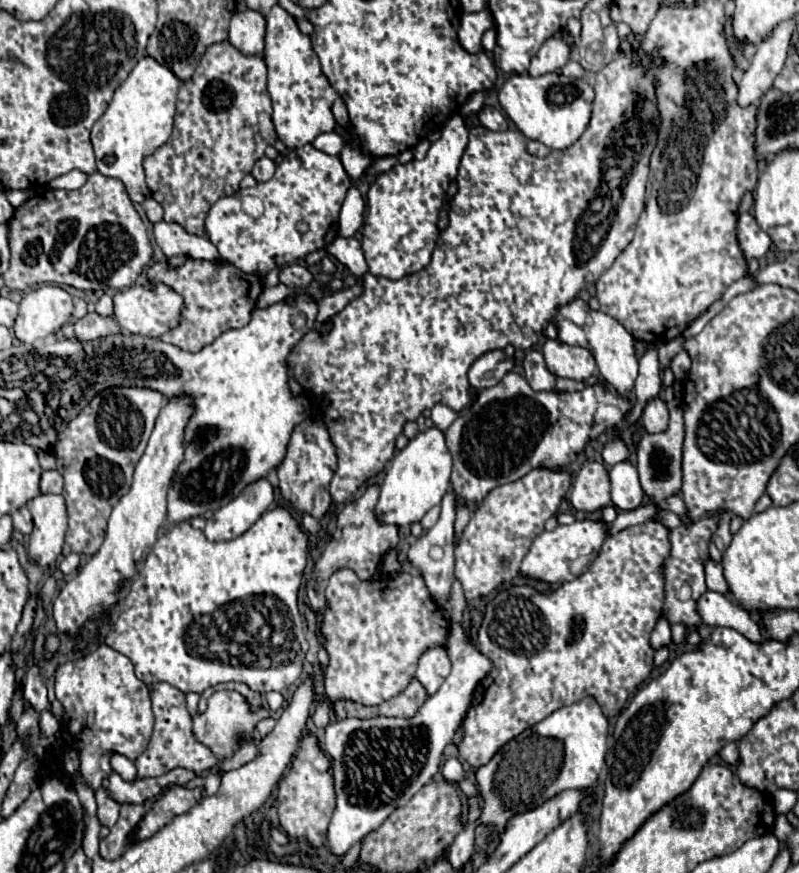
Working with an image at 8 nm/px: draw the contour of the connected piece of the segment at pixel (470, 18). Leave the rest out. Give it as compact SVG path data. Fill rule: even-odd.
M488 9L464 15L462 21L460 21L460 31L458 31L462 47L470 53L482 51L482 45L480 45L482 33L486 29L492 29L492 27L494 27L494 21L492 21L492 15L490 15Z

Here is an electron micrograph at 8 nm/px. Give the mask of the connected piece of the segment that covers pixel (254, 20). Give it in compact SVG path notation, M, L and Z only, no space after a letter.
M238 11L230 21L230 37L228 41L242 51L242 55L264 55L264 35L266 21L258 11Z

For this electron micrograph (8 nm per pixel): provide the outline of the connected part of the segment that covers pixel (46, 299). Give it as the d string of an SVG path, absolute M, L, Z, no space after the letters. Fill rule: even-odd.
M40 285L20 301L14 333L22 343L34 343L54 335L72 317L72 297L56 285Z

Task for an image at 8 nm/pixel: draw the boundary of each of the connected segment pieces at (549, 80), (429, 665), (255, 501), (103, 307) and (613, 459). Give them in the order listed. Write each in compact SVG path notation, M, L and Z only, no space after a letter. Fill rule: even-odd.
M546 73L540 77L512 75L502 85L498 99L526 139L536 139L550 149L568 149L582 137L582 131L586 131L590 123L594 89L582 79L564 77L560 73Z
M444 647L428 649L420 657L416 679L424 685L428 695L434 695L434 691L438 691L438 687L442 685L442 679L446 679L446 675L450 675L450 659L448 659L446 649Z
M258 479L234 497L228 505L220 507L214 517L206 521L204 533L210 541L230 541L246 533L272 505L274 489L268 479Z
M104 293L100 297L100 301L96 303L96 313L102 315L102 317L114 317L114 301L108 293Z
M614 437L610 439L604 449L602 449L602 457L604 457L604 463L606 465L614 465L614 463L622 463L622 459L630 459L630 447L624 443L622 437Z

